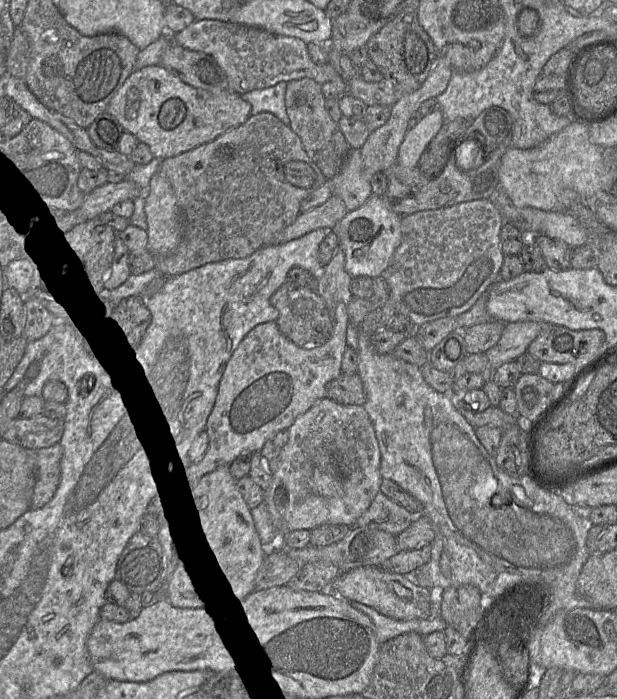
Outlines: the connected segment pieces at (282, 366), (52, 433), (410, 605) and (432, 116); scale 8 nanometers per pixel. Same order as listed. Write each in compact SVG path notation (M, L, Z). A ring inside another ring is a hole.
M341 247L329 263L323 267L323 274L317 286L317 293L324 299L333 323L330 339L317 347L302 347L286 338L276 322L269 321L255 326L240 342L229 359L219 382L213 409L207 419L205 431L209 446L199 459L193 459L190 466L183 468L184 482L194 484L205 474L222 465L230 465L242 454L258 453L265 442L279 431L288 430L296 418L326 396L327 384L341 373L341 363L346 350L346 332L350 324L348 304L352 298L352 276L345 269L345 256Z
M42 413L31 418L17 417L10 422L2 439L36 450L60 443L63 432L64 420L52 419Z
M362 566L341 572L332 582L330 590L340 597L368 605L397 620L433 619L440 616L442 588L421 587L405 575L384 571L379 566Z
M440 109L424 116L407 131L398 150L397 163L410 169L418 167L422 153L443 124L444 116Z

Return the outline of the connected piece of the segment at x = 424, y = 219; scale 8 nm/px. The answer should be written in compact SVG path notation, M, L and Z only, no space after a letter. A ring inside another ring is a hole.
M476 199L410 214L401 221L401 243L381 274L390 290L397 314L407 316L415 326L454 317L468 311L489 288L500 280L504 254L500 231L504 218L489 199Z

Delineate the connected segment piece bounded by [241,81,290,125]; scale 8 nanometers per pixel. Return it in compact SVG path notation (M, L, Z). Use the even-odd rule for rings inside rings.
M281 81L274 86L256 89L242 94L242 98L251 104L251 115L270 112L284 124L290 120L285 107L285 91L287 82Z

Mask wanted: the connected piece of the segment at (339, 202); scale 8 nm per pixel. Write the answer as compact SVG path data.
M333 194L323 204L301 212L290 225L274 236L271 244L291 241L318 228L333 229L347 212L342 198Z

